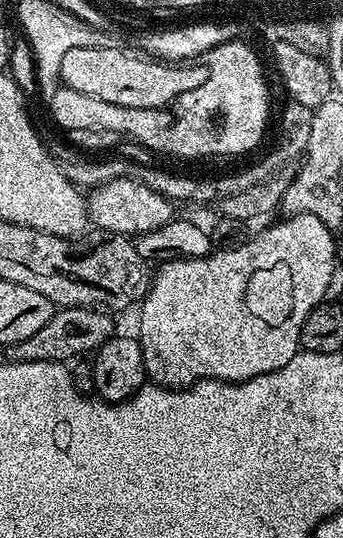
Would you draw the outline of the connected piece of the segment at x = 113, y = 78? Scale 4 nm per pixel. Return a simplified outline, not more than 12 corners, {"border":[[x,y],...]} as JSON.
{"border":[[123,44],[73,48],[67,89],[126,108],[168,108],[208,66]]}

